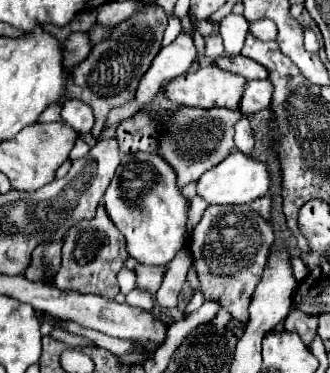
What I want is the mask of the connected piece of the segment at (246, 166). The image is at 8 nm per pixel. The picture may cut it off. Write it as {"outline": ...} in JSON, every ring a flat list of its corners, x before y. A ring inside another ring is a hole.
{"outline":[[234,150,222,160,222,164,216,164,208,172,204,172,204,176,198,180,198,196,202,196,208,204,248,204,256,198,262,198,270,190,270,184,272,178,266,162]]}

